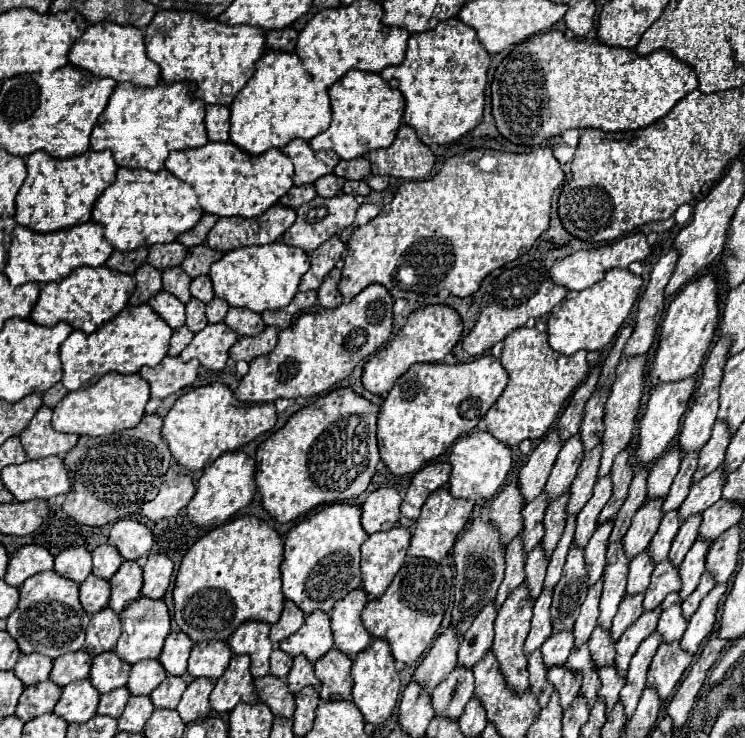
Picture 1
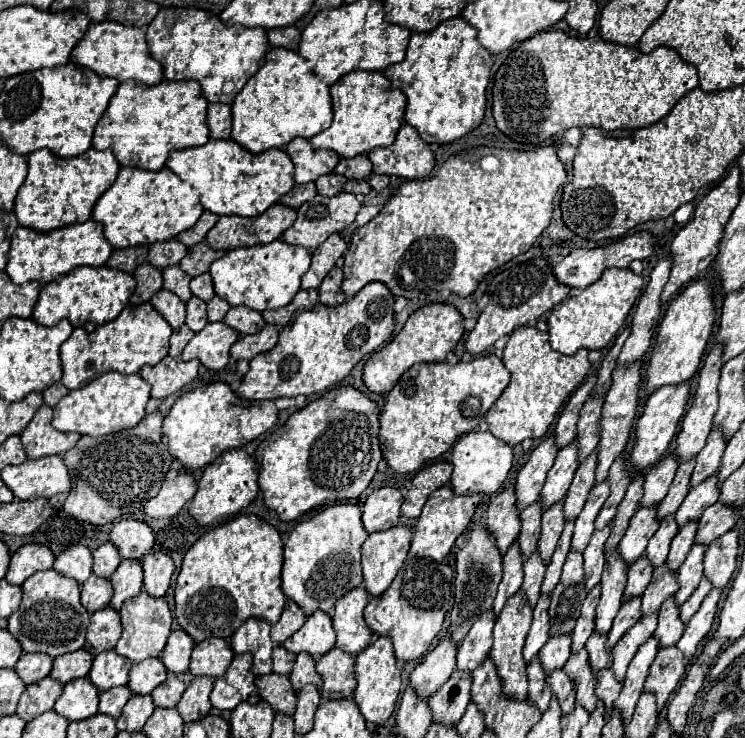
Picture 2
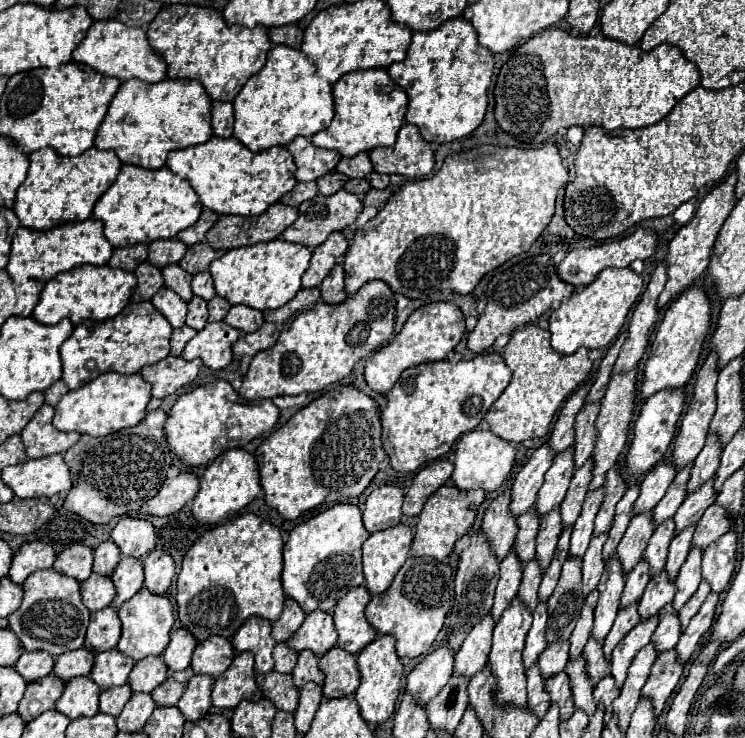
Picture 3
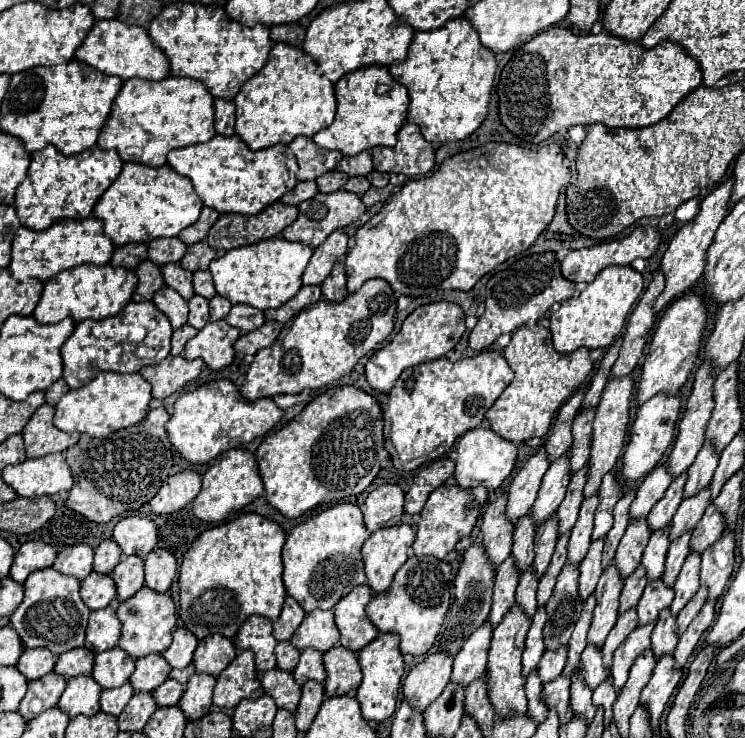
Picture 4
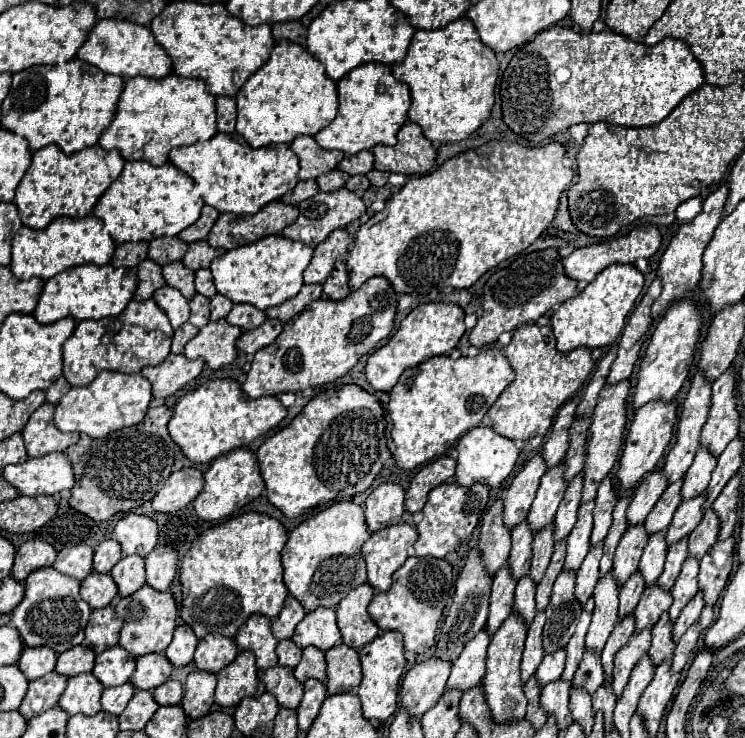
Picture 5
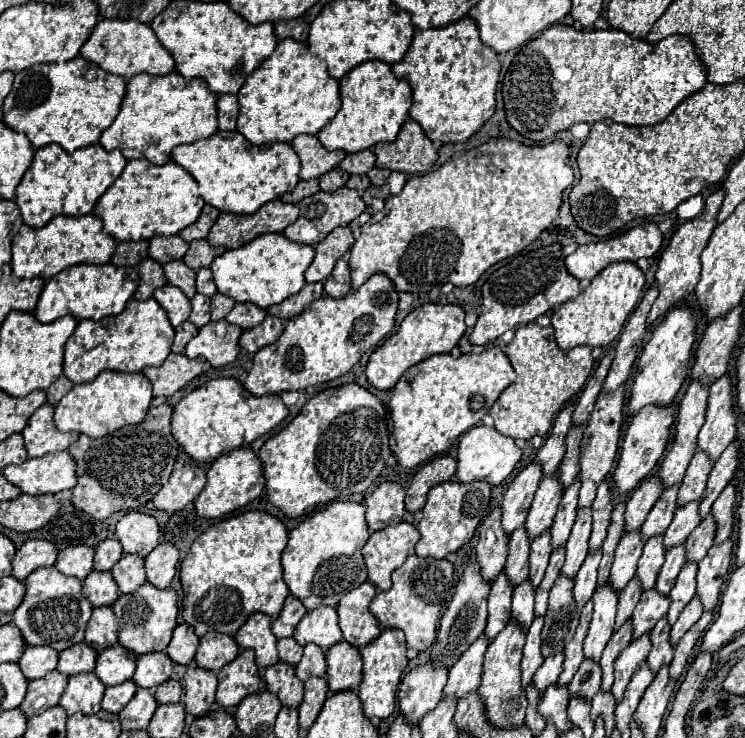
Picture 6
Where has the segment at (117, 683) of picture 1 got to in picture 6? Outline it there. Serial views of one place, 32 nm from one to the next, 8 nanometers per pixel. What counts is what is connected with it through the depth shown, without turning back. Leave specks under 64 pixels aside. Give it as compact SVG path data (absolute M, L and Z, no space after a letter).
M114 644L98 654L94 674L100 678L104 686L116 686L124 680L130 680L136 668L136 656L122 648L120 644Z

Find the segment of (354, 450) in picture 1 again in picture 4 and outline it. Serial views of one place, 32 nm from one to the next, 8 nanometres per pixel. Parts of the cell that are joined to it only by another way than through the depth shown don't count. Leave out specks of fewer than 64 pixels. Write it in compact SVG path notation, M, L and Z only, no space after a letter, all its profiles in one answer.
M354 386L330 388L316 396L300 414L296 414L284 428L268 436L256 450L260 476L266 490L266 500L284 518L298 518L322 504L332 504L364 492L380 470L380 462L388 458L382 436L382 408L366 392Z

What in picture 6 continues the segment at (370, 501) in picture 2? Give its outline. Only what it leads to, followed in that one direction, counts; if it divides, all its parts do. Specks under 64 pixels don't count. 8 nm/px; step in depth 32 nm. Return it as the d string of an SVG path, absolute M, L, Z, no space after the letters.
M382 482L364 502L370 532L382 530L402 520L404 488L396 482Z

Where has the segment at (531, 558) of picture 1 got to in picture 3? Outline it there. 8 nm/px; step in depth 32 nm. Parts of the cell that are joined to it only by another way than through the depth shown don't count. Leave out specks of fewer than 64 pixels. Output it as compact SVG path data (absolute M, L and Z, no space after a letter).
M532 558L528 564L524 564L524 578L518 590L518 598L524 600L524 604L534 612L536 604L538 604L538 586L542 580L542 568L540 564L536 564L536 558Z

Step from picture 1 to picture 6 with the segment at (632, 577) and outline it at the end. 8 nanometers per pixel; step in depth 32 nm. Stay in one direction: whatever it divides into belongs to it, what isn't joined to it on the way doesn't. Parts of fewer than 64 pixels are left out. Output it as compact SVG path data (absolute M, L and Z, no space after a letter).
M632 578L626 586L624 586L624 592L618 594L620 596L620 602L618 602L618 616L616 616L616 628L620 628L634 612L640 596L642 596L642 590L640 590L640 580Z

